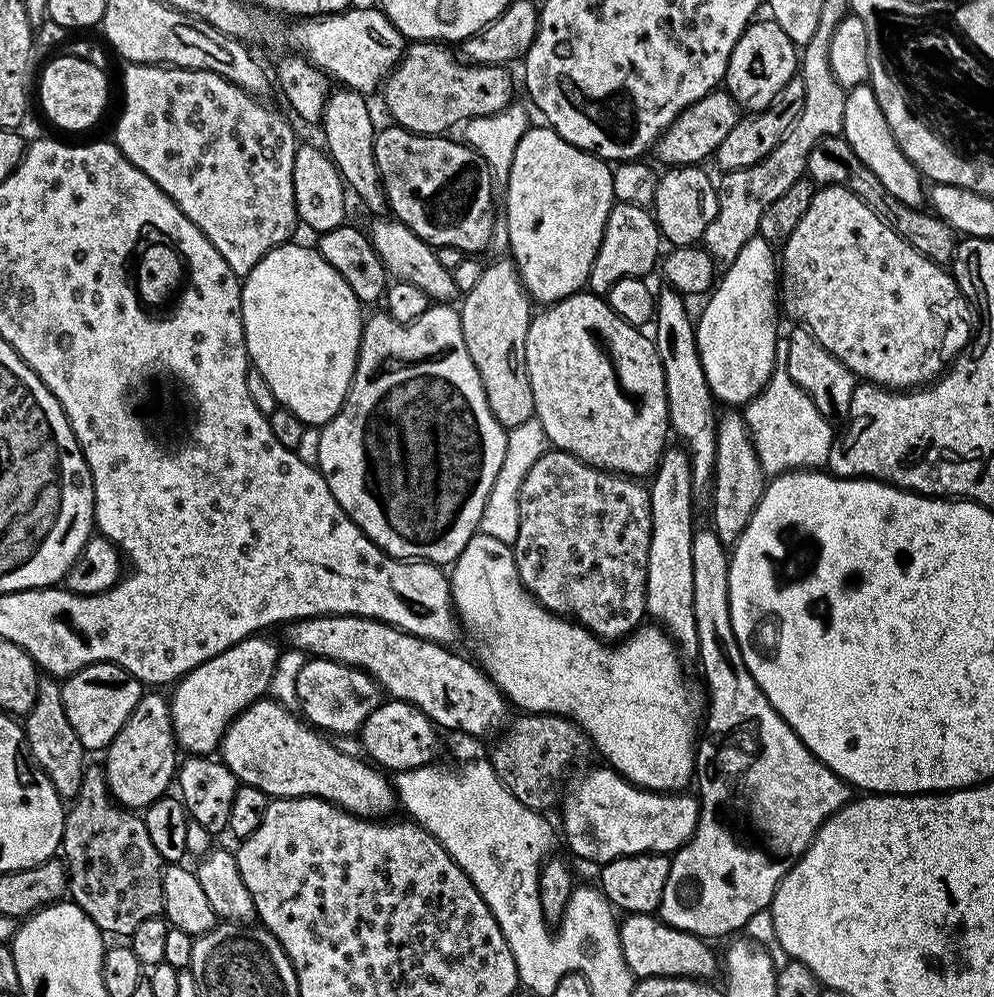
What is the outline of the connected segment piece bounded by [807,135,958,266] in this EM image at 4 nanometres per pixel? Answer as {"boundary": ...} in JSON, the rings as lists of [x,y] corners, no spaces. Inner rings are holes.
{"boundary":[[[843,135],[827,136],[816,143],[814,150],[810,150],[807,175],[817,185],[845,188],[850,190],[850,194],[862,198],[862,202],[866,202],[866,206],[870,206],[870,210],[874,210],[874,214],[878,214],[878,218],[882,218],[882,222],[886,222],[890,230],[897,232],[902,239],[910,242],[910,246],[914,246],[914,250],[918,250],[935,264],[947,265],[947,260],[955,254],[956,240],[958,241],[955,229],[935,212],[931,210],[923,212],[923,207],[912,207],[894,198],[893,194],[882,186],[882,182],[870,167],[858,158],[851,149],[850,142],[844,139]]]}

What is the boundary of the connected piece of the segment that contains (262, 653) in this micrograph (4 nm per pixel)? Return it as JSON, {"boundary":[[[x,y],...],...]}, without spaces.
{"boundary":[[[253,634],[175,681],[173,692],[170,692],[172,725],[177,745],[183,751],[185,748],[185,753],[194,756],[215,753],[232,721],[251,704],[269,695],[270,678],[274,678],[282,651],[277,644],[268,634]]]}

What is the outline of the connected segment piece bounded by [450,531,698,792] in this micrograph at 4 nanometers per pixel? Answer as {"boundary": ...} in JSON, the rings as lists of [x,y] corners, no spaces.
{"boundary":[[[477,531],[476,535],[470,538],[470,542],[466,542],[466,550],[462,550],[462,554],[451,565],[450,583],[452,585],[452,602],[456,609],[456,615],[458,617],[459,623],[462,625],[463,631],[465,628],[465,630],[468,631],[470,635],[477,636],[477,638],[480,639],[480,649],[477,650],[477,657],[475,656],[475,659],[478,661],[480,667],[484,669],[485,674],[487,674],[487,676],[496,683],[496,685],[500,688],[500,691],[504,693],[505,697],[507,697],[507,699],[511,701],[515,707],[517,704],[517,706],[520,707],[520,710],[523,710],[525,713],[547,712],[549,714],[555,714],[558,716],[566,716],[568,719],[573,720],[573,722],[575,722],[576,725],[581,728],[585,736],[588,737],[591,747],[593,749],[597,748],[597,750],[600,751],[602,755],[604,755],[603,763],[607,765],[607,767],[613,768],[619,776],[625,776],[630,783],[638,785],[639,788],[649,788],[652,792],[679,792],[681,790],[687,789],[689,787],[687,784],[691,785],[693,783],[694,773],[696,771],[696,750],[698,747],[698,724],[696,728],[696,700],[694,697],[692,697],[692,688],[690,685],[688,685],[688,676],[686,673],[684,673],[683,666],[680,665],[680,662],[682,662],[681,653],[678,651],[677,645],[674,643],[672,637],[669,636],[668,632],[665,631],[663,627],[653,626],[654,628],[648,628],[649,626],[641,626],[619,642],[612,642],[609,644],[605,643],[605,641],[598,639],[597,636],[593,634],[593,632],[583,628],[581,624],[577,624],[565,617],[558,616],[554,612],[549,612],[547,608],[542,607],[538,601],[534,600],[531,594],[529,594],[529,592],[527,592],[524,588],[524,583],[520,580],[520,575],[518,574],[518,566],[516,565],[515,551],[513,551],[509,545],[498,542],[498,538],[490,538],[487,536],[487,534],[481,531]]]}

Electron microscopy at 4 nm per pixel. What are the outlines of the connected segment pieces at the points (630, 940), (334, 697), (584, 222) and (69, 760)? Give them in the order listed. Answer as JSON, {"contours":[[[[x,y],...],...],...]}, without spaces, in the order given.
{"contours":[[[[628,914],[619,921],[622,955],[626,966],[636,978],[650,976],[686,976],[694,980],[711,981],[712,975],[718,972],[718,956],[712,953],[712,948],[707,939],[695,936],[689,932],[678,930],[674,926],[664,923],[656,914]]],[[[309,659],[297,674],[296,682],[297,702],[303,719],[328,734],[359,733],[366,718],[382,702],[382,689],[373,676],[333,660]]],[[[529,126],[522,134],[506,177],[506,223],[509,230],[510,259],[520,273],[524,289],[537,305],[556,304],[587,285],[598,246],[602,242],[602,234],[606,230],[606,218],[610,218],[610,210],[616,200],[612,171],[600,157],[576,148],[550,127]]],[[[49,676],[41,677],[35,704],[25,716],[22,727],[36,764],[50,778],[51,784],[61,799],[71,800],[76,796],[78,787],[81,786],[82,774],[86,767],[86,761],[84,761],[86,749],[82,746],[81,739],[74,733],[74,728],[66,716],[57,679]]]]}

